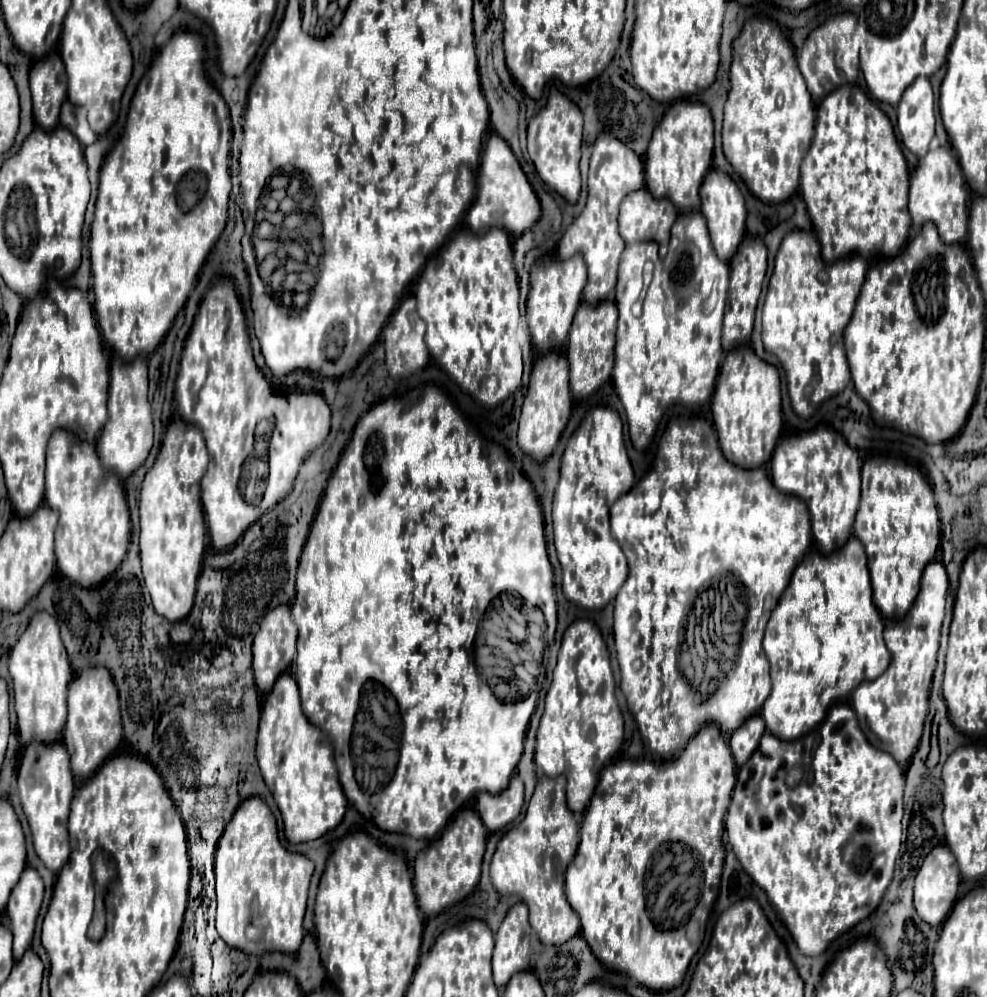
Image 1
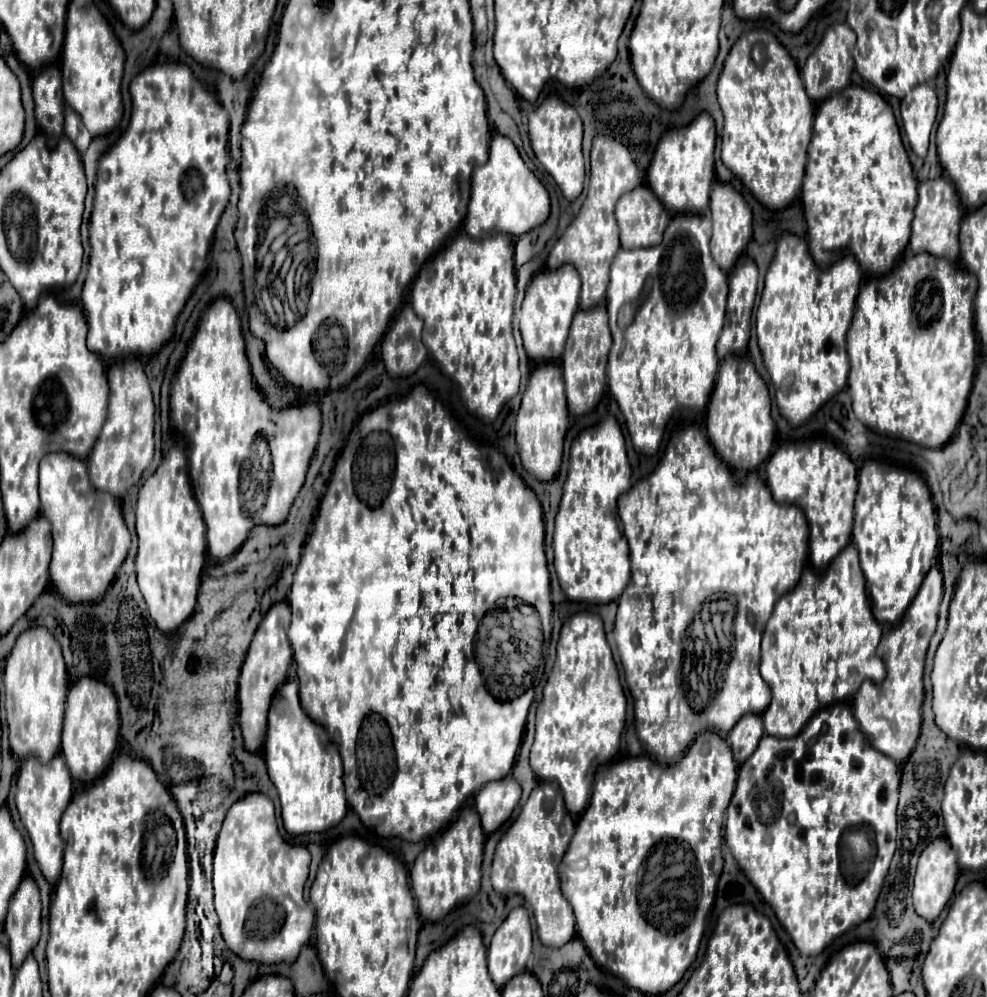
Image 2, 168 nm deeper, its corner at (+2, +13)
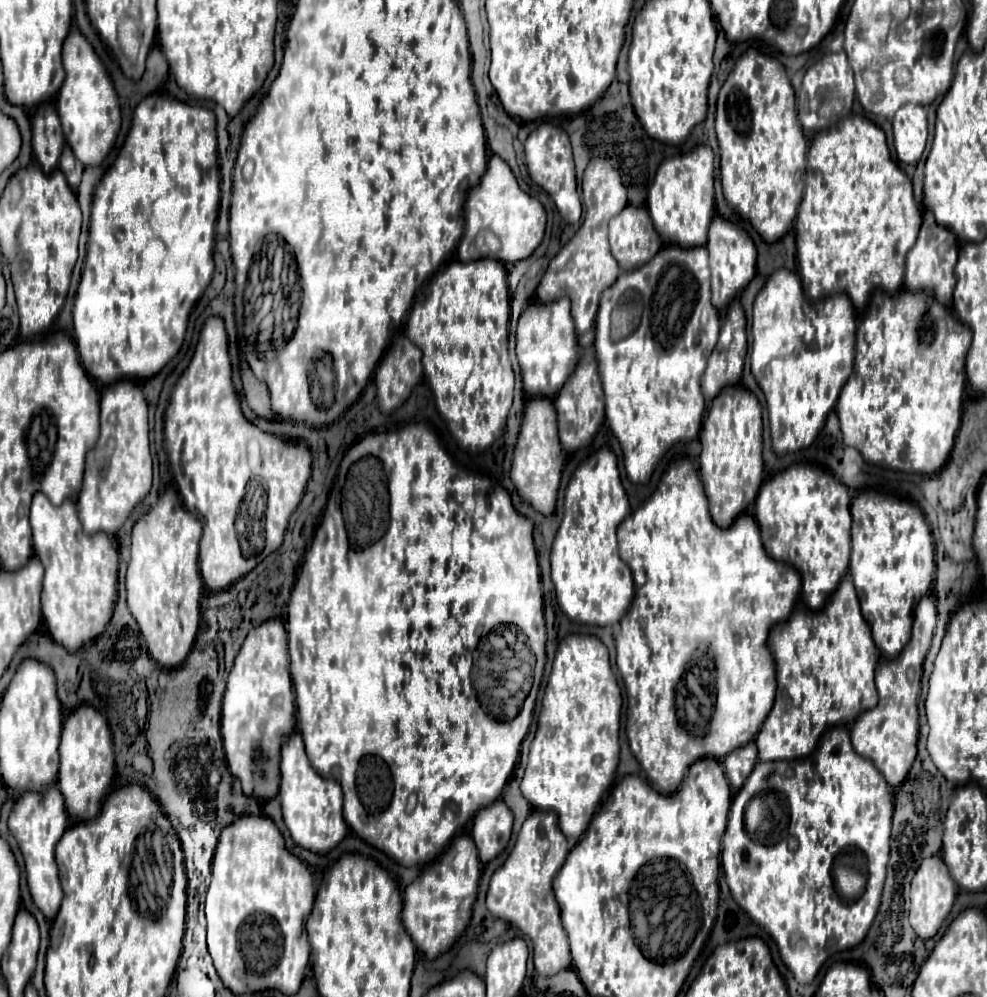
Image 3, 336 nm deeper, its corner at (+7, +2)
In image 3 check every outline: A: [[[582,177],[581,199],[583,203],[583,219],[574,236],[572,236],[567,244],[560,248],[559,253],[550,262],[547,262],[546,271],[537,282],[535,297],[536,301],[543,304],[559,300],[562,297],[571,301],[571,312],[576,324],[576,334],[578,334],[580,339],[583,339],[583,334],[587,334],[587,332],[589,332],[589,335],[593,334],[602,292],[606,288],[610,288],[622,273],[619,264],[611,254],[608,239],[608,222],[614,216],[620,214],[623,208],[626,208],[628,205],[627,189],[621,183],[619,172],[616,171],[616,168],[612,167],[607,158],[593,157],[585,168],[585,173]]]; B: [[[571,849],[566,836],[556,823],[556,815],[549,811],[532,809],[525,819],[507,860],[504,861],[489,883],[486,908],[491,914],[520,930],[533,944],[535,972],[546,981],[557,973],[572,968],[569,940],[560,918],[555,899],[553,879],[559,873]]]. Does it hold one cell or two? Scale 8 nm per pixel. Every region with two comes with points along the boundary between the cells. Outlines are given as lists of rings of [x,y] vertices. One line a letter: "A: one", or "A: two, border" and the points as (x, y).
A: one
B: one

